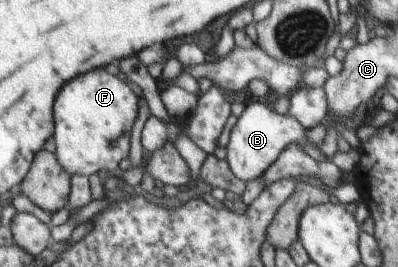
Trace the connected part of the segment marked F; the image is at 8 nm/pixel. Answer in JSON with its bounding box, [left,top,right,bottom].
[54,70,138,175]

